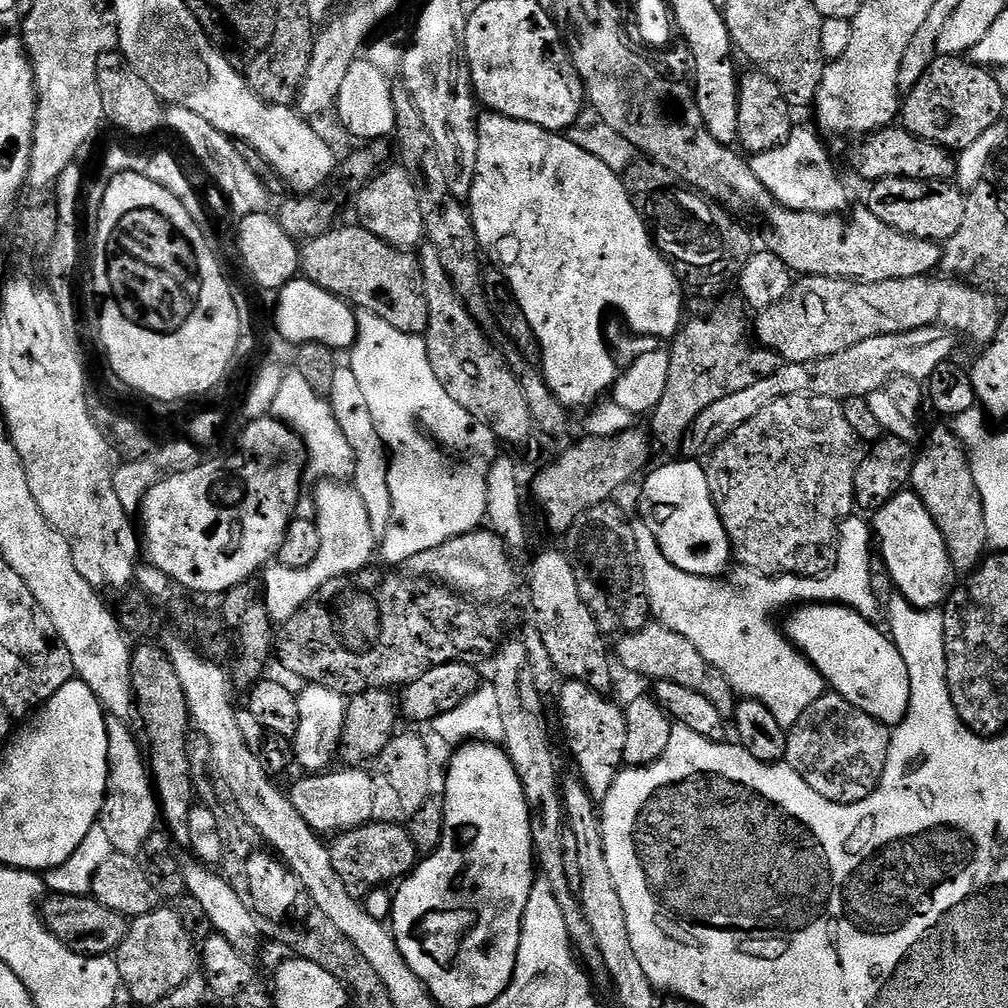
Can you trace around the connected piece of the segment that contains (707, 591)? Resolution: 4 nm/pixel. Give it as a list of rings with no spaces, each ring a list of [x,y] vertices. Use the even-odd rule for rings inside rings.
[[[850,515],[840,523],[834,563],[830,571],[824,573],[823,576],[771,577],[761,576],[751,570],[740,570],[736,576],[736,584],[723,584],[725,581],[720,578],[695,576],[678,570],[678,566],[674,566],[662,554],[658,542],[652,537],[642,518],[632,524],[632,529],[634,530],[634,546],[638,554],[640,573],[644,576],[648,591],[648,606],[651,615],[670,630],[682,634],[682,638],[686,638],[686,642],[694,642],[698,654],[702,654],[702,658],[706,658],[706,662],[710,662],[710,666],[722,670],[726,682],[730,682],[737,697],[762,702],[762,706],[766,706],[766,710],[770,710],[770,714],[774,714],[778,726],[782,726],[785,730],[793,728],[798,722],[798,718],[802,718],[802,714],[806,714],[806,710],[810,710],[810,706],[814,706],[814,702],[818,702],[818,698],[825,695],[826,685],[820,671],[792,645],[791,640],[782,631],[781,625],[779,628],[772,621],[772,615],[782,611],[783,608],[792,610],[805,604],[842,604],[844,607],[852,608],[858,614],[862,614],[862,618],[867,620],[876,622],[879,621],[879,616],[881,619],[882,608],[875,601],[874,593],[870,588],[870,566],[874,557],[874,532],[869,521],[863,515]]]

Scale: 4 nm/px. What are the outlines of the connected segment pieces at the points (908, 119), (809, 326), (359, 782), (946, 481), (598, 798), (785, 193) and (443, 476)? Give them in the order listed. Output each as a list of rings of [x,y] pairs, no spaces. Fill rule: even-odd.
[[[940,56],[939,58],[933,60],[930,67],[926,70],[926,74],[922,74],[920,81],[912,88],[907,89],[906,95],[902,100],[902,127],[904,127],[907,132],[912,132],[918,138],[929,140],[935,144],[940,144],[946,149],[963,150],[970,146],[970,142],[978,142],[978,138],[982,134],[986,134],[986,130],[990,130],[990,126],[1001,123],[1003,116],[1000,115],[1002,115],[1004,112],[1004,104],[1006,104],[1006,98],[998,86],[995,75],[993,75],[993,73],[989,71],[987,67],[974,64],[972,63],[971,59],[968,58],[961,58],[959,56]]]
[[[929,274],[918,278],[898,278],[890,282],[860,284],[856,280],[829,276],[800,276],[793,283],[792,290],[785,300],[769,308],[759,309],[755,343],[761,348],[774,350],[789,364],[821,360],[838,354],[839,351],[849,350],[858,342],[878,338],[880,335],[898,335],[900,332],[936,325],[955,333],[957,337],[965,336],[966,339],[980,344],[979,346],[987,346],[995,338],[1002,319],[1000,308],[996,305],[997,297],[956,278],[935,280],[936,278],[935,275]]]
[[[348,766],[345,772],[328,770],[323,774],[308,774],[290,789],[293,806],[310,827],[319,834],[343,834],[352,828],[361,828],[374,817],[376,787],[369,773],[356,766]]]
[[[944,428],[934,429],[928,436],[928,445],[915,453],[910,488],[925,504],[934,525],[941,531],[955,571],[967,574],[975,570],[990,548],[986,515],[983,513],[983,500],[975,485],[968,455],[949,429],[948,432]]]
[[[569,680],[561,683],[560,688],[560,712],[564,715],[564,732],[568,735],[568,746],[572,750],[572,756],[576,759],[575,771],[581,782],[596,802],[602,802],[606,794],[610,794],[610,786],[614,786],[616,776],[621,772],[624,764],[624,751],[626,750],[626,718],[624,708],[616,705],[614,701],[603,692],[596,692],[589,684],[580,680]]]
[[[793,127],[790,138],[786,138],[782,146],[753,155],[750,160],[752,173],[783,208],[795,212],[843,213],[843,208],[849,207],[848,192],[843,182],[836,180],[836,170],[820,141],[821,133],[812,128]]]
[[[361,308],[356,312],[356,342],[350,349],[350,355],[350,367],[362,386],[378,438],[384,443],[389,459],[390,501],[393,510],[386,536],[378,544],[378,556],[388,563],[385,565],[402,566],[410,558],[426,554],[426,550],[434,550],[450,542],[450,538],[475,532],[485,523],[488,514],[488,467],[497,455],[498,441],[481,420],[462,410],[462,406],[458,406],[458,402],[454,402],[454,398],[442,390],[442,382],[438,382],[434,366],[430,366],[423,335],[406,334],[390,326],[390,322],[378,318],[378,314]],[[420,420],[437,424],[441,434],[448,436],[448,448],[453,452],[452,460],[443,456],[424,437]]]

